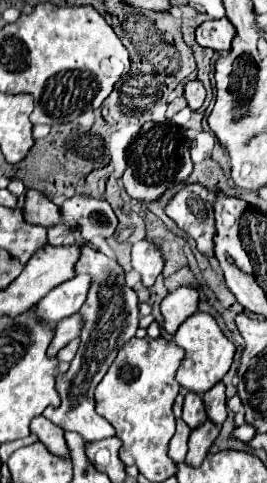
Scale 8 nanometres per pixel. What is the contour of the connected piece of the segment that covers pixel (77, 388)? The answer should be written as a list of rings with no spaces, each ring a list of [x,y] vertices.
[[[77,244],[77,246],[81,250],[81,256],[75,264],[75,274],[83,274],[83,272],[91,274],[91,290],[87,294],[85,304],[79,310],[83,318],[81,346],[75,358],[71,360],[69,370],[57,376],[57,392],[61,396],[61,406],[47,408],[43,416],[53,424],[61,426],[63,430],[73,430],[81,434],[83,440],[87,442],[97,442],[115,436],[115,430],[103,416],[95,412],[93,392],[95,386],[101,382],[101,378],[107,374],[111,362],[115,360],[115,354],[123,348],[125,342],[129,342],[135,336],[139,324],[139,302],[137,302],[137,294],[125,284],[125,272],[117,260],[105,256],[103,252],[87,244]]]

